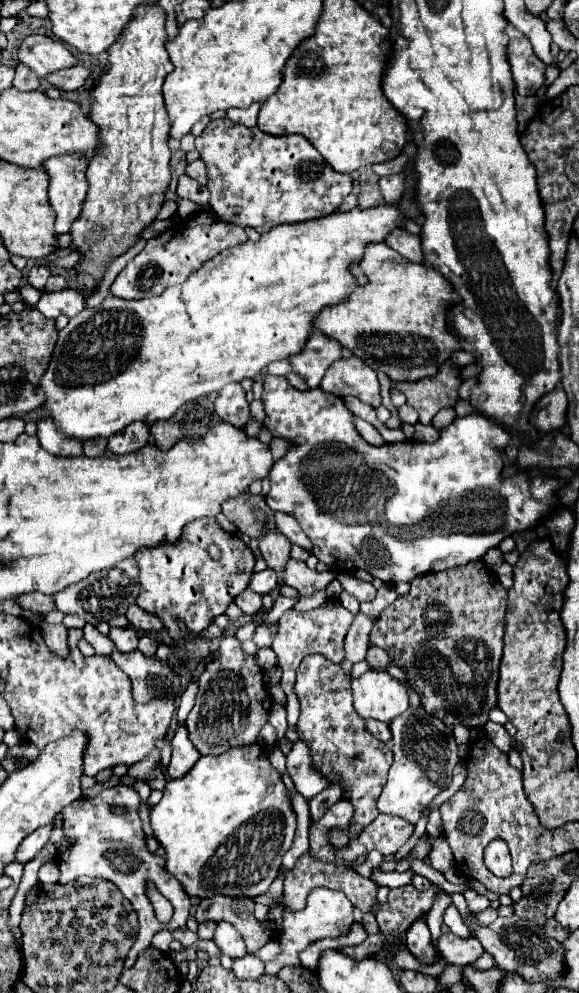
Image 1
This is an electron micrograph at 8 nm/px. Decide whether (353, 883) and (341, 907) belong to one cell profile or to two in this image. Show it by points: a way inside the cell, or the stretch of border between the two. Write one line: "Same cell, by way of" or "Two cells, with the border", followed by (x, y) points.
Two cells, with the border (284, 905), (290, 911), (301, 911), (306, 906), (309, 892), (312, 892), (315, 888), (323, 887), (344, 892), (345, 896), (353, 903), (354, 909)

